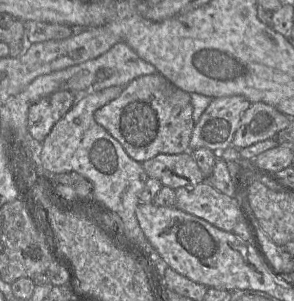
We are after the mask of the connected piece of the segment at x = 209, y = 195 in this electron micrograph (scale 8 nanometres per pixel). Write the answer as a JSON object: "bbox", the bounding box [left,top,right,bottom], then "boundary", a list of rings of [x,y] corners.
{"bbox":[175,181,244,232],"boundary":[[[207,181],[175,190],[175,208],[203,219],[214,227],[232,232],[244,220],[240,202],[216,190]]]}

